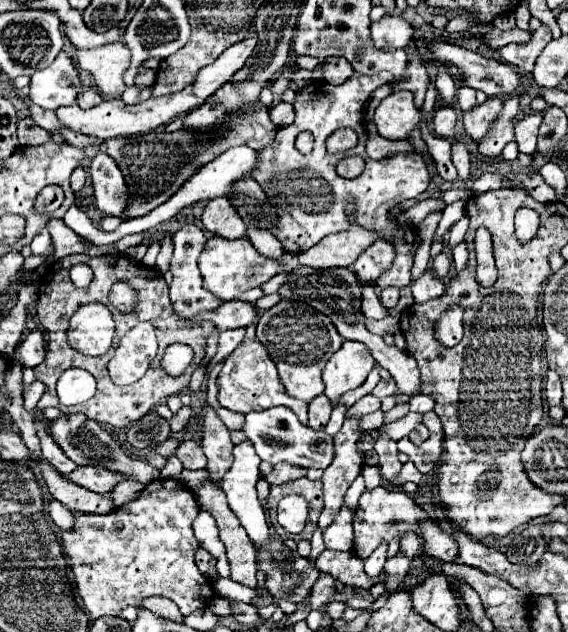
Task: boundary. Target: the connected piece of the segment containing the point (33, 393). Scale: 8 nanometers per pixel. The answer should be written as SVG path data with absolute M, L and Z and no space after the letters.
M34 382L28 390L26 390L26 398L24 398L24 408L30 412L30 414L34 414L34 418L36 418L36 414L38 414L38 410L36 410L36 404L38 404L38 400L42 398L42 394L44 394L44 390L46 390L46 386L42 384L42 382Z

